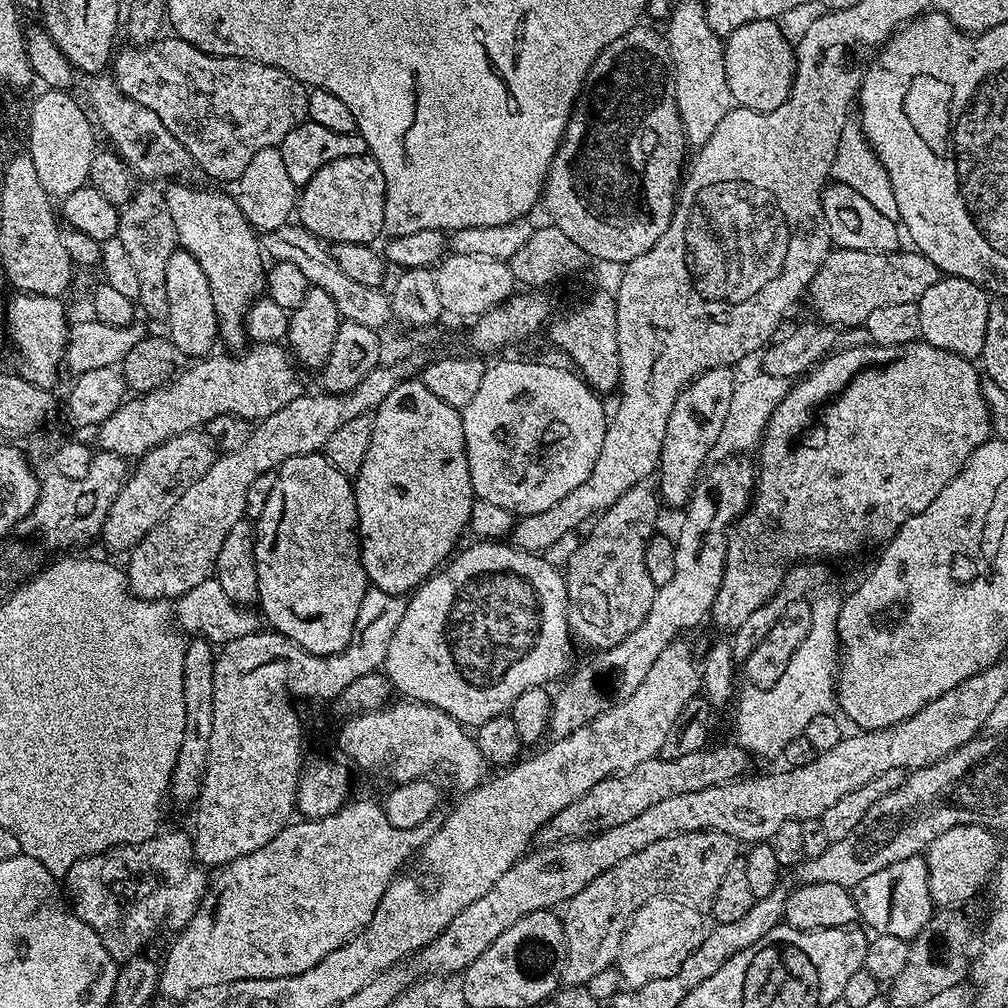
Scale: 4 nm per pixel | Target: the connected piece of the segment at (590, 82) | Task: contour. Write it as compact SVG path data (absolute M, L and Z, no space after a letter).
M644 27L631 28L626 34L622 34L622 38L610 42L610 46L606 46L606 50L602 50L602 54L598 54L598 58L590 66L588 76L584 79L584 86L576 97L576 105L572 107L572 113L568 115L568 125L564 136L560 139L560 145L550 162L548 175L545 176L542 185L542 208L544 204L545 210L548 211L547 219L555 228L562 230L562 234L567 234L578 246L582 246L582 250L586 250L588 257L596 262L605 260L622 265L629 264L634 258L646 254L646 250L650 250L650 246L654 246L654 242L658 242L658 238L666 234L666 226L670 226L678 193L682 187L682 173L686 168L686 160L684 164L686 141L674 94L672 59L668 53L668 41L661 33L659 36L654 29Z

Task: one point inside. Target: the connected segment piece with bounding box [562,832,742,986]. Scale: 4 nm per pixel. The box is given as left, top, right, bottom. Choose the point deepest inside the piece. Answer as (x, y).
(692, 865)

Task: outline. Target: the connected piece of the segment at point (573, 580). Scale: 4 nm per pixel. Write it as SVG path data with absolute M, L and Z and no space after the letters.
M647 483L634 486L614 502L605 512L595 517L592 533L581 539L574 558L570 558L564 572L564 585L568 591L568 627L577 637L581 636L592 650L618 646L622 638L634 634L650 614L650 602L656 597L654 582L646 570L646 542L657 531L656 519L660 516L661 501L657 493L648 489Z

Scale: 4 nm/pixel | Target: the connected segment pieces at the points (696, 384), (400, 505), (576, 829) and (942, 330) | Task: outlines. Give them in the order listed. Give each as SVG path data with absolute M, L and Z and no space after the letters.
M711 368L693 378L678 394L674 410L670 410L670 418L666 418L666 435L662 438L658 469L658 496L667 507L669 504L670 507L680 510L688 503L691 491L705 467L704 460L708 454L711 455L716 445L722 425L726 422L730 403L734 399L737 381L732 380L732 374L732 368Z
M419 378L401 380L400 385L394 390L390 390L390 394L386 394L386 398L374 409L370 450L366 450L362 470L358 470L358 474L354 478L354 487L356 490L356 522L360 537L360 561L364 567L364 573L368 576L368 583L378 590L386 590L386 594L407 597L453 555L454 549L461 543L461 541L459 542L460 535L465 535L468 526L474 493L470 482L468 451L464 445L463 415L457 409L446 406L446 402L439 400L435 394L430 394L430 390L426 390L426 386Z
M739 743L720 744L698 750L694 754L685 754L683 758L669 760L647 760L634 766L619 776L611 776L598 786L592 786L578 802L572 802L566 810L560 810L546 826L540 829L538 837L541 845L559 844L569 838L587 838L595 833L604 832L608 828L620 826L630 818L638 818L650 806L662 802L662 798L674 798L674 794L690 794L690 790L706 790L710 786L730 784L745 775L750 753Z
M944 276L918 301L918 315L922 321L920 335L927 344L967 358L979 358L986 342L986 318L990 296L972 280Z

